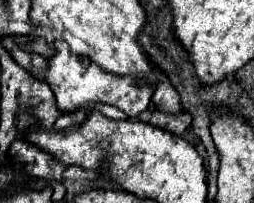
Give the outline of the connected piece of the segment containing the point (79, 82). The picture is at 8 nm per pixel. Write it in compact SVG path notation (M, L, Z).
M62 41L56 43L56 55L48 59L46 81L52 87L52 91L56 95L58 109L62 113L74 113L80 105L100 101L100 103L108 103L108 105L114 105L114 107L122 109L126 115L138 115L148 107L148 103L152 99L152 93L154 93L148 85L134 87L136 77L130 77L130 75L120 77L120 75L106 73L100 67L96 67L92 61L80 59L78 55L72 55L68 45L62 43Z

